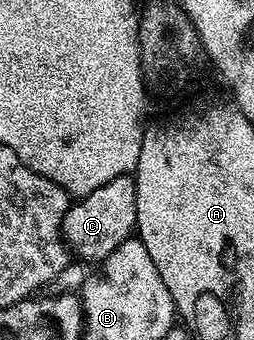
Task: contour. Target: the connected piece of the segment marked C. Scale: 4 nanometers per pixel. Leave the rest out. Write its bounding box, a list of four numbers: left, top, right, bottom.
[61,177,137,264]

